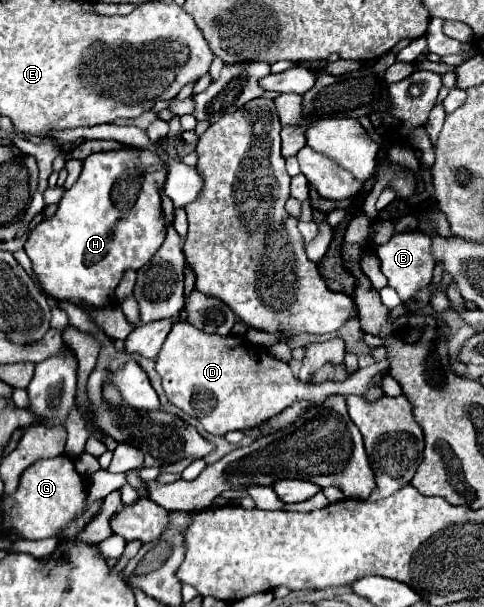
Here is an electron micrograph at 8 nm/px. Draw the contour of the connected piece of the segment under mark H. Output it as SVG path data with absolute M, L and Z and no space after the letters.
M181 136L163 138L153 148L125 146L121 150L97 152L83 160L83 172L79 180L69 188L53 218L41 222L25 244L25 252L31 258L33 270L45 290L55 300L69 300L73 304L87 304L91 308L107 306L115 302L115 288L127 270L139 270L159 250L165 240L165 218L161 208L161 190L167 182L167 164L161 152L171 160L179 160Z

